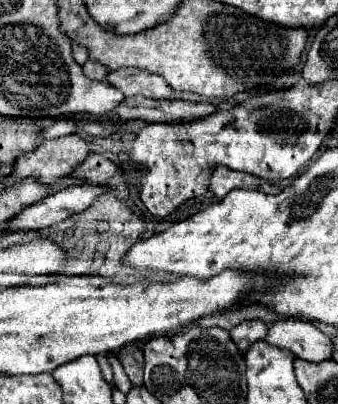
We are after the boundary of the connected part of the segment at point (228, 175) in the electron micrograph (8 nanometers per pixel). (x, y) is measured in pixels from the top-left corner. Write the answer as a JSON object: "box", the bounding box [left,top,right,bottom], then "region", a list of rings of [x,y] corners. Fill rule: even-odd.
{"box":[209,166,281,198],"region":[[[215,166],[211,170],[211,178],[209,178],[209,190],[217,196],[223,198],[225,192],[231,192],[235,188],[253,188],[253,190],[261,190],[265,194],[277,194],[281,188],[275,184],[269,184],[253,174],[245,174],[245,172],[235,172],[231,168],[225,166]]]}

